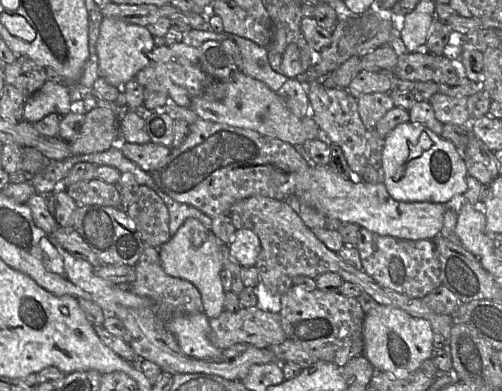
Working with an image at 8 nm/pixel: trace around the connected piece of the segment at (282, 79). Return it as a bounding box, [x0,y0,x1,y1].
[220,34,289,92]

